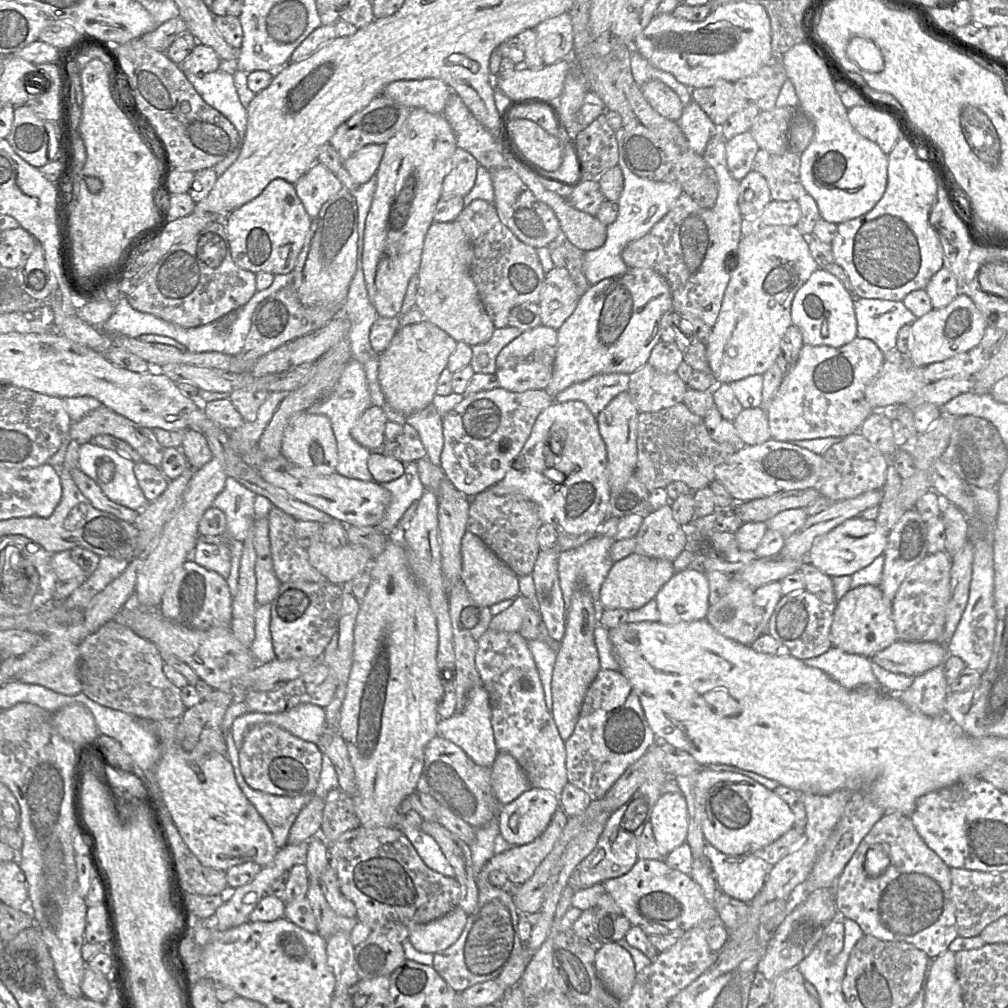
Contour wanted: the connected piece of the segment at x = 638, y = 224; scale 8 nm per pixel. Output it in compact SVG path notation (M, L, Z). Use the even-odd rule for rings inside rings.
M621 154L618 157L618 165L623 174L624 187L617 201L618 216L612 224L606 226L607 238L604 245L595 250L582 251L562 236L547 245L549 250L564 246L572 256L583 259L582 272L590 285L596 284L605 278L625 274L629 267L621 256L624 248L630 242L645 236L665 216L683 192L677 182L653 181L637 176L625 165Z

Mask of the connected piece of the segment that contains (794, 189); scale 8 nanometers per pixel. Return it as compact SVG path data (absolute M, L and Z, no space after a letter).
M759 149L752 162L752 170L766 179L772 200L793 200L799 204L801 216L796 228L803 235L812 235L820 214L814 198L801 183L800 154L787 150L779 155Z

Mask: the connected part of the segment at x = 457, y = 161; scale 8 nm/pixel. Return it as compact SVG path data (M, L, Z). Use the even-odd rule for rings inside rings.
M457 148L443 180L441 198L467 195L475 184L478 166L478 161L469 152Z

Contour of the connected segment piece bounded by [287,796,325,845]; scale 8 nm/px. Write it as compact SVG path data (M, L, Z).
M314 796L294 821L288 835L287 845L308 841L320 833L325 799Z

